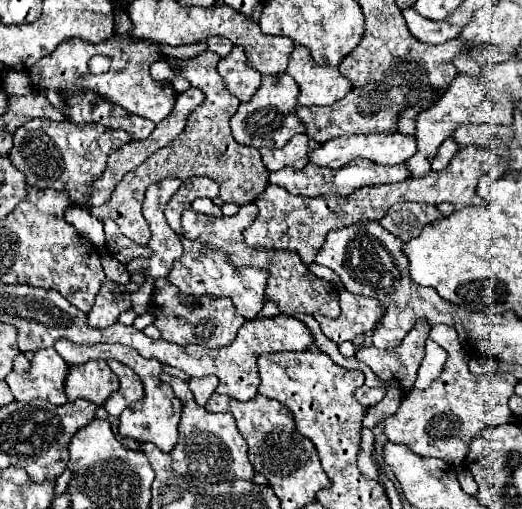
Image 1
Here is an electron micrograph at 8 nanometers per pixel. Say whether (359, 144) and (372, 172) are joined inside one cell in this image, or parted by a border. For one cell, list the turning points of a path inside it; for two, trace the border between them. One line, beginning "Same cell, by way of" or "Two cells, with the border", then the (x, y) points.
Two cells, with the border (310, 162), (319, 167), (330, 167), (331, 169), (343, 167), (343, 165), (350, 163), (356, 158), (368, 159), (383, 165), (405, 164)

